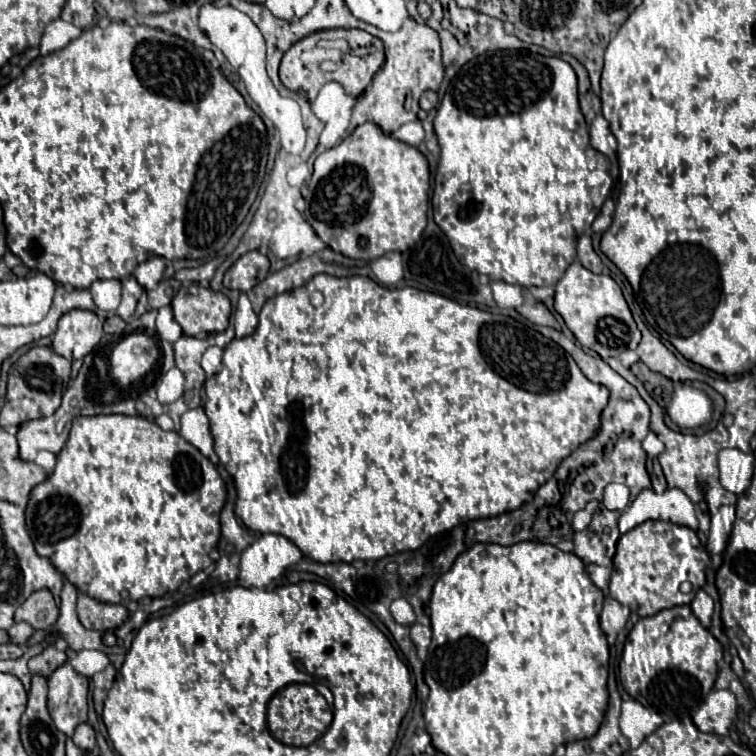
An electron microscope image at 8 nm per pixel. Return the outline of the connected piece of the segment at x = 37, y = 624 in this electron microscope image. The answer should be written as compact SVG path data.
M49 590L33 592L15 612L15 622L23 620L35 630L51 628L55 624L55 618L59 618L59 608Z

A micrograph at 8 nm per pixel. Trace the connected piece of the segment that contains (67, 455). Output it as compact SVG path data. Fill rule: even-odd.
M79 416L73 420L67 444L57 454L55 470L31 490L25 522L37 554L49 558L81 592L119 604L121 590L127 590L137 602L173 592L205 570L221 534L219 514L225 498L225 482L217 468L177 432L165 432L143 416Z

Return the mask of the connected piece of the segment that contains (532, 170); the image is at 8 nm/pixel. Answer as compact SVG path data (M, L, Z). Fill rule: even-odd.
M497 50L485 52L479 58L467 62L451 80L441 106L435 116L435 134L441 148L439 168L435 174L433 188L433 218L437 226L445 232L455 256L471 270L485 274L489 280L505 280L509 284L519 286L555 286L569 264L575 260L575 248L579 236L591 226L595 216L599 214L614 180L609 173L609 160L601 152L595 152L589 144L589 132L585 118L577 100L577 76L573 68L561 58L549 58L541 54L533 54L529 50Z

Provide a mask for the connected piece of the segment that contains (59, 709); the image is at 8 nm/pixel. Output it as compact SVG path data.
M69 664L59 666L49 678L49 714L55 726L73 736L75 728L87 722L89 680L77 674Z

